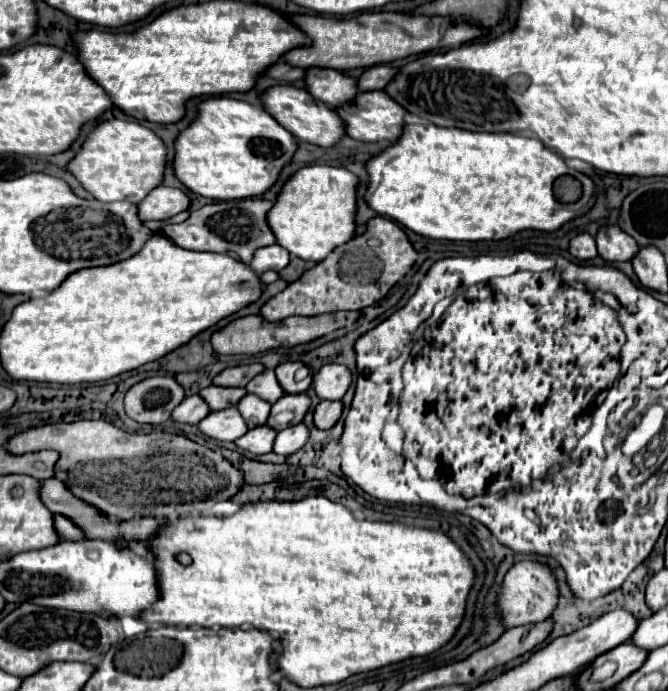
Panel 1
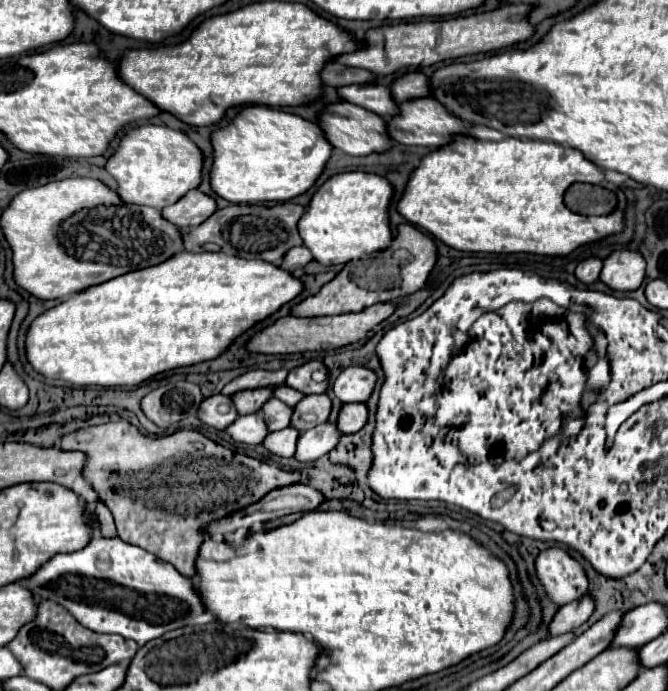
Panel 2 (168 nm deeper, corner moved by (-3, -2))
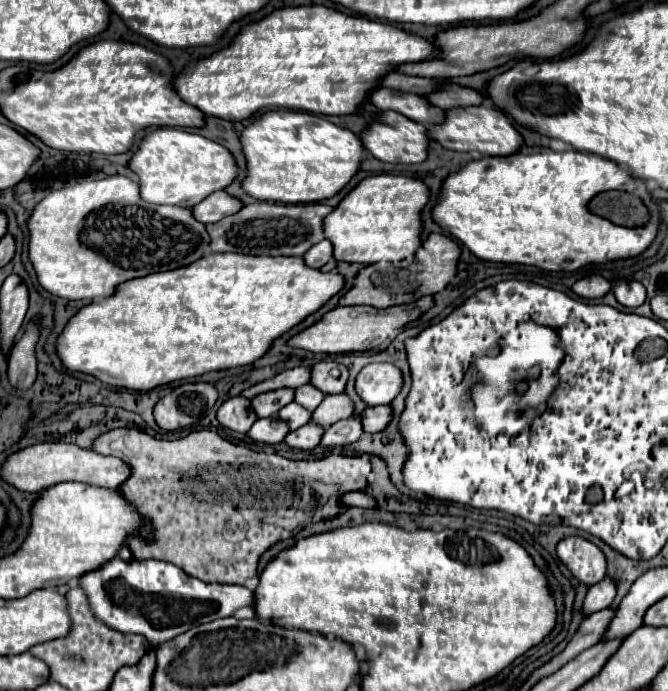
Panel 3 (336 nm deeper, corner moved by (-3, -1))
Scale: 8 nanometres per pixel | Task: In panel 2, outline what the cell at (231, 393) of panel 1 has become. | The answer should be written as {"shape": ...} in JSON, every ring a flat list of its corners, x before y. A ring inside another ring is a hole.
{"shape":[[258,388,258,390,242,390,232,394,232,402,238,414,254,414,262,408,262,404,272,396,272,388]]}

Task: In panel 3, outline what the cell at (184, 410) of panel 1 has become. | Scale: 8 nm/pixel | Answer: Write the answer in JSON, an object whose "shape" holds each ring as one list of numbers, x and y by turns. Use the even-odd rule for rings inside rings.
{"shape":[[232,397,218,409,218,421,222,427,228,427,236,433,248,433,258,415,252,409,250,399]]}

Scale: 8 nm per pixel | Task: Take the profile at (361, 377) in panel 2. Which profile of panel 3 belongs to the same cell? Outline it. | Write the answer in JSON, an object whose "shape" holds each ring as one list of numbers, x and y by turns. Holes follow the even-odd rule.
{"shape":[[370,363,356,379,358,395,372,407,392,403,398,397,402,385,402,371,392,363]]}

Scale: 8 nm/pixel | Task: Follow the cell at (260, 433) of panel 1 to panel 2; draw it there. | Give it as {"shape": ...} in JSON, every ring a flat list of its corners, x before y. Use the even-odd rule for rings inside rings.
{"shape":[[294,428,276,430,276,432,270,432,270,434,264,438,262,446,264,446,268,452,280,456,280,458,290,458,290,456,294,454,298,434,300,434,300,432,294,430]]}

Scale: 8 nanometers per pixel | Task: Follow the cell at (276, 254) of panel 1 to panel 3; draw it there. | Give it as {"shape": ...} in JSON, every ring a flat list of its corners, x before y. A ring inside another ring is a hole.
{"shape":[[326,239,320,241,320,243,316,243,316,245,304,255,306,265,316,267,316,269,324,267,330,259,332,259,332,245,330,245,330,241,326,241]]}

